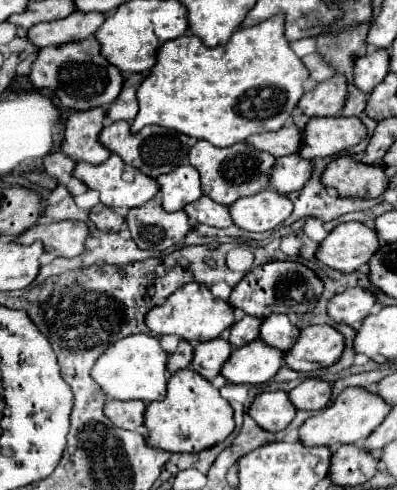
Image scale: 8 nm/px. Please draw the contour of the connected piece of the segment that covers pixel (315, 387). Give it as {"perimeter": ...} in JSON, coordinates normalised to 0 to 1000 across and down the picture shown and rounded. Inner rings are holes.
{"perimeter":[[[773,773],[728,798],[728,814],[738,818],[743,835],[763,839],[804,839],[824,831],[834,814],[834,786],[809,773]]]}

